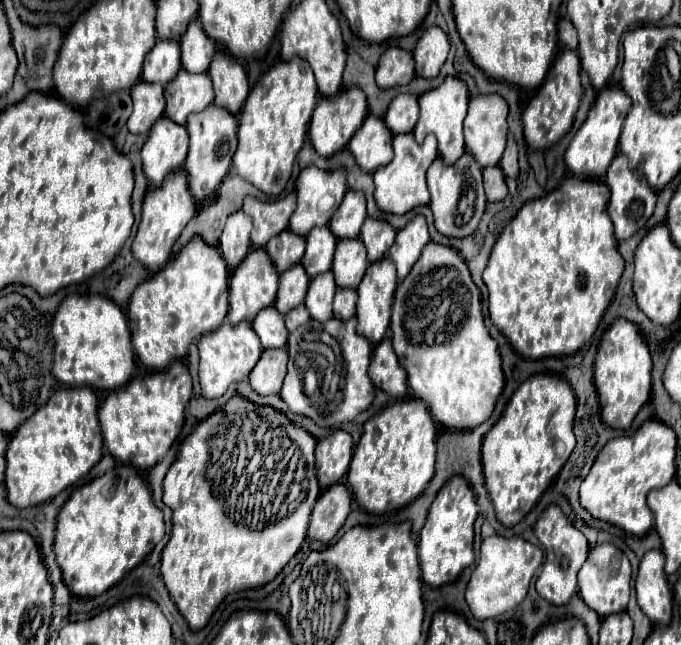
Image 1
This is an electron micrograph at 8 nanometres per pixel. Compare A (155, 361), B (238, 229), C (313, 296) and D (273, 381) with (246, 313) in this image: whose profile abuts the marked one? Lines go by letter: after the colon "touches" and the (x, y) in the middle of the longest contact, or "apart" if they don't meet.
A: touches (227, 296)
B: touches (242, 261)
C: apart
D: apart

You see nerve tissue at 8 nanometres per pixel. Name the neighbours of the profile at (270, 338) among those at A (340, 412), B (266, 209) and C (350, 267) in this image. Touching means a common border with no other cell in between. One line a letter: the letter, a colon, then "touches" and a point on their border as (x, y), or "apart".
A: touches (287, 340)
B: apart
C: apart

